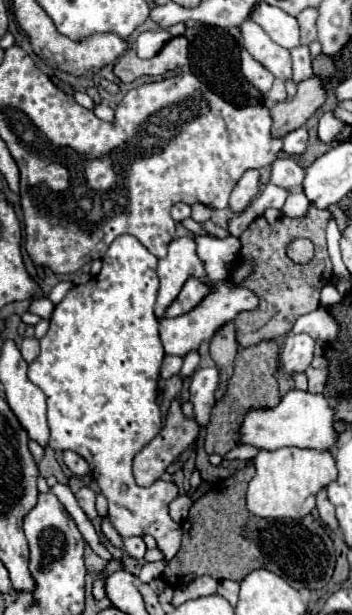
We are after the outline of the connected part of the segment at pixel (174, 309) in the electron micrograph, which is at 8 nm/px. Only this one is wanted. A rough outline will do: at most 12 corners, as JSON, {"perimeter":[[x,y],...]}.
{"perimeter":[[189,278],[167,308],[165,318],[181,316],[209,294],[209,286]]}

